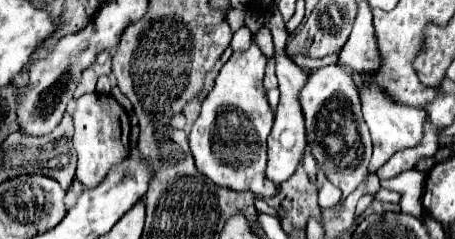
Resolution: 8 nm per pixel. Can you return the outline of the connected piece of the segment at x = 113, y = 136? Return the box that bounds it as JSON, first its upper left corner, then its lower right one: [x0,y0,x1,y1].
[73,94,129,188]

